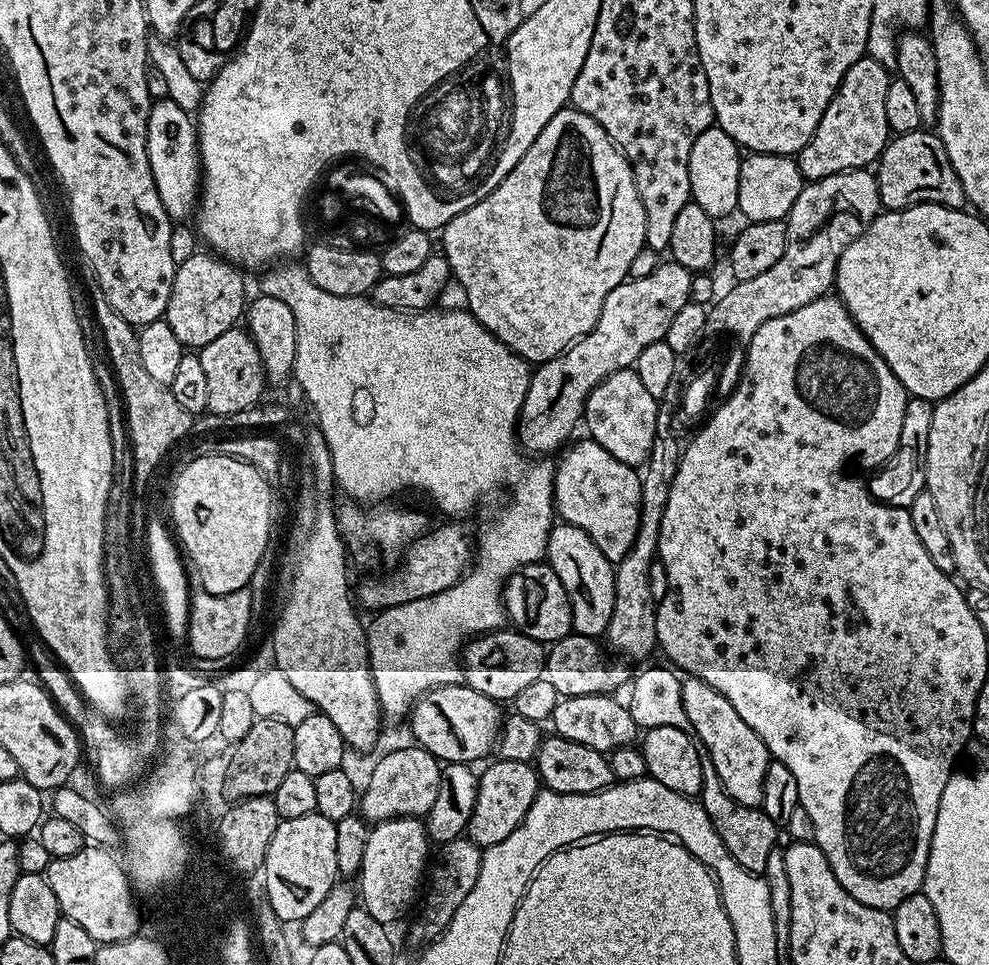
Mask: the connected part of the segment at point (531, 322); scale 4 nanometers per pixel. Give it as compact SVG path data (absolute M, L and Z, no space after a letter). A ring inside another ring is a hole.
M565 106L560 109L546 126L542 126L542 134L534 138L530 150L522 154L518 166L498 182L496 189L486 198L482 198L474 206L462 210L442 229L444 235L444 248L442 255L448 259L448 265L452 271L455 283L460 283L460 288L464 291L464 300L467 311L472 313L472 317L490 334L494 334L510 350L514 350L523 360L529 362L543 362L554 358L560 352L565 352L575 340L581 340L589 330L598 322L598 314L602 314L602 302L606 302L606 294L614 290L623 280L629 279L628 271L630 262L634 262L634 257L638 255L638 250L645 248L646 238L646 210L642 206L642 198L638 198L638 190L634 182L632 168L628 164L628 159L620 153L615 142L586 114L582 114L577 108Z

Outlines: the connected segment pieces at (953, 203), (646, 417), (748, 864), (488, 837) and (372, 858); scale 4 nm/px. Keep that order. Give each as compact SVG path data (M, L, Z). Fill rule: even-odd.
M932 130L919 132L902 132L893 135L888 145L880 152L880 159L874 168L874 175L878 182L881 209L897 212L915 204L941 204L947 208L963 209L966 201L962 182L958 182L958 174L954 166L950 166L950 158L946 158L946 146L942 146L940 137Z
M635 367L623 368L606 378L584 403L583 423L588 424L587 435L598 442L618 462L633 466L647 465L655 442L655 424L658 422L659 403L654 394L646 391Z
M701 751L700 761L702 762L702 790L698 799L706 810L718 838L722 838L722 846L726 846L726 850L730 850L730 854L734 858L734 862L738 862L738 866L742 866L747 872L763 874L769 861L770 852L777 848L775 844L777 824L760 808L742 806L738 802L734 802L734 798L730 798L730 794L726 794L726 790L718 778L718 770L714 770L714 762L708 752Z
M493 759L494 762L483 773L479 773L480 789L474 802L474 810L470 814L467 837L481 850L502 842L502 838L510 838L514 830L526 818L526 810L534 804L534 798L542 791L540 773L529 762L510 762Z
M417 817L379 821L369 829L362 866L358 873L361 907L386 926L398 919L417 899L430 856L425 823Z

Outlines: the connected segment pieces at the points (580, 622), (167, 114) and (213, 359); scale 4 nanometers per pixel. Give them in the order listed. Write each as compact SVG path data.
M557 523L548 536L546 563L562 578L572 607L572 630L578 636L600 638L608 631L608 623L614 614L615 567L602 550L594 546L594 538L586 530L578 530L573 524Z
M165 98L155 101L148 109L146 158L166 214L174 222L180 222L187 216L189 219L198 196L198 128L190 113L182 110L178 102Z
M237 326L226 330L226 334L218 334L214 342L210 342L198 352L202 362L202 371L206 373L208 390L208 412L214 415L230 415L245 410L261 402L264 395L264 363L258 354L258 346L254 346L251 336L243 327Z

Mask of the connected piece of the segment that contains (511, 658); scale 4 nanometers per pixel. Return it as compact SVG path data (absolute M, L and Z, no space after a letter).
M497 630L489 636L471 637L465 643L462 649L462 680L497 702L512 702L521 690L526 690L526 686L542 679L545 663L546 648L540 641L524 632Z

